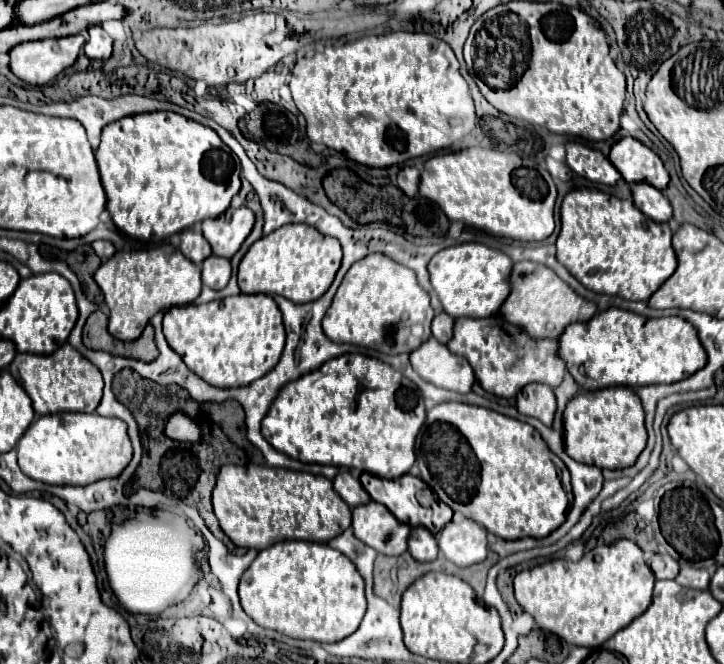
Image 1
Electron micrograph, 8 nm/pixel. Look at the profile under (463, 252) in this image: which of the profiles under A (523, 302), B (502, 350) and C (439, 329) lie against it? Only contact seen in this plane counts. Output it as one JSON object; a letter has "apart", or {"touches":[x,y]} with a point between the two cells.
{"A":{"touches":[509,288]},"B":{"touches":[474,317]},"C":{"touches":[448,314]}}

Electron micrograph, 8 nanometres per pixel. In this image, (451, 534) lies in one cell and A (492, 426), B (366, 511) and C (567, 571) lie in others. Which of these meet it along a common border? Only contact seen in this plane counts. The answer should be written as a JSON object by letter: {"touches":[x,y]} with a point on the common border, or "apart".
{"A":{"touches":[473,521]},"B":"apart","C":"apart"}

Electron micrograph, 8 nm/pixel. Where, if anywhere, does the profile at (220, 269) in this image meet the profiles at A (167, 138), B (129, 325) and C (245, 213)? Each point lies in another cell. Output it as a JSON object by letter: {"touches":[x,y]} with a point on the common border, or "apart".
{"A":"apart","B":{"touches":[200,275]},"C":{"touches":[221,256]}}

